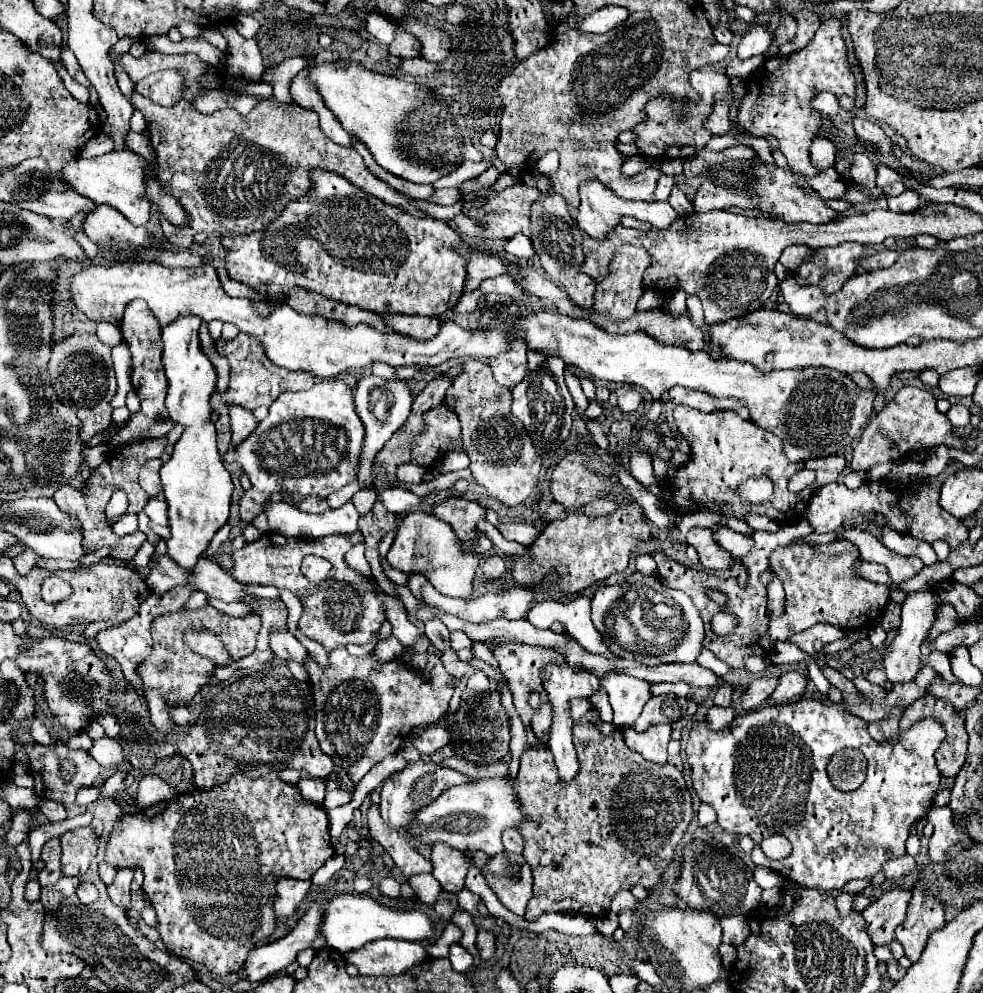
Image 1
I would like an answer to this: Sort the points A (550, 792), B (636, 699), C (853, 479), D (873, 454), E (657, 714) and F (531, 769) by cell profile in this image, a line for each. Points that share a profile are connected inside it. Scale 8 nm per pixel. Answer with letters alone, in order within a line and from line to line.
A F
B
C
D
E

